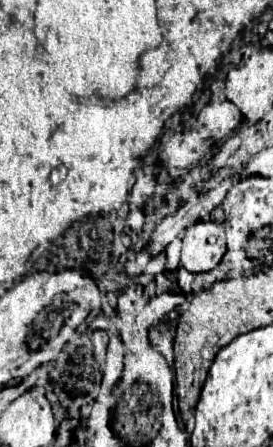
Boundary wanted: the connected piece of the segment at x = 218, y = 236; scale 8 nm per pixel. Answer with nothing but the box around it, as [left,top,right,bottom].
[180,219,226,273]

